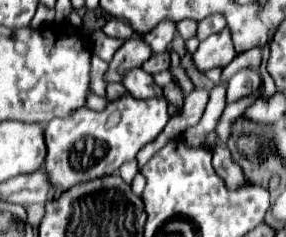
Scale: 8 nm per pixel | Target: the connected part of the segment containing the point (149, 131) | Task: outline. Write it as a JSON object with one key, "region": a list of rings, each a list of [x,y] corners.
{"region":[[[122,95],[114,99],[104,111],[78,109],[64,119],[52,119],[46,125],[46,171],[54,185],[54,197],[62,191],[104,175],[112,175],[122,163],[132,161],[136,153],[150,141],[154,141],[170,119],[168,101],[164,95],[152,99],[134,99]]]}

